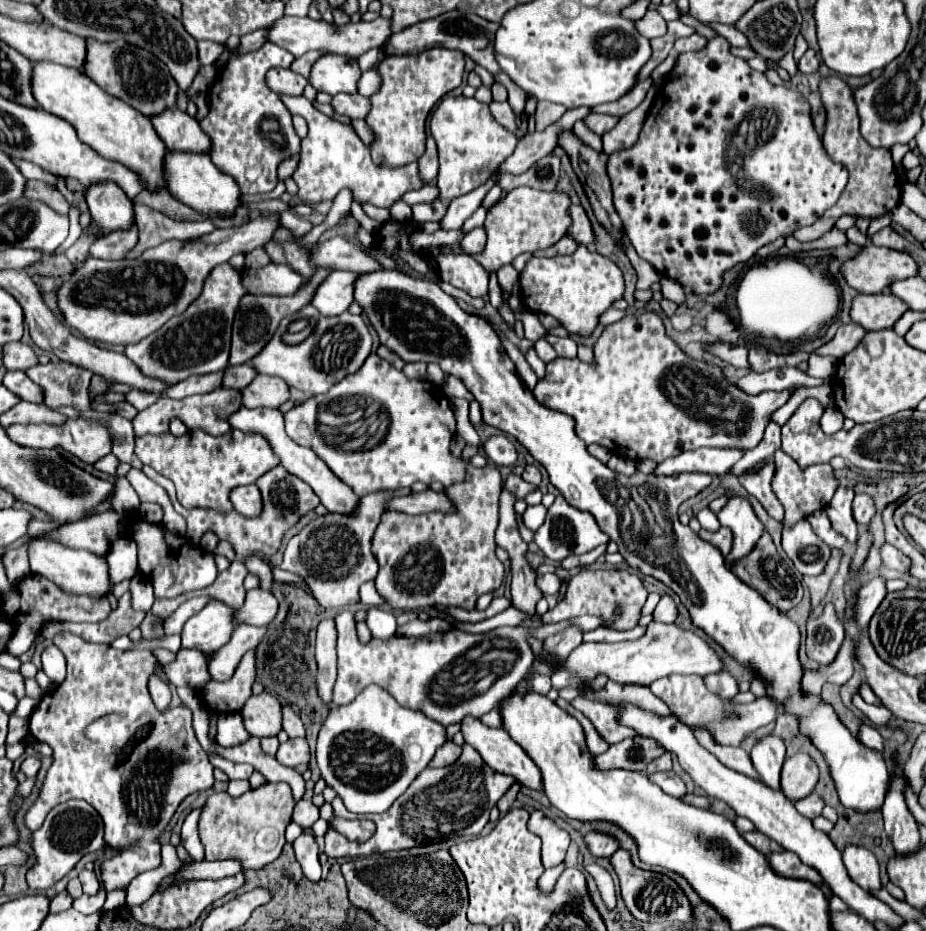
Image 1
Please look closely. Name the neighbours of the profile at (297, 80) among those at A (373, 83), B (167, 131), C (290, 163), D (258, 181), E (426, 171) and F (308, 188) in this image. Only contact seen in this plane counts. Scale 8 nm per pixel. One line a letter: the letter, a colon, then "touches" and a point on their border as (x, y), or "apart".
A: apart
B: apart
C: apart
D: touches (265, 79)
E: apart
F: touches (291, 95)

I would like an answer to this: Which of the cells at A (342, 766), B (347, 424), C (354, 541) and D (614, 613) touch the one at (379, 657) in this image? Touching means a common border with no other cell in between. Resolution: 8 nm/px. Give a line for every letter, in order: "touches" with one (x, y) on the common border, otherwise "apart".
A: touches (396, 701)
B: apart
C: touches (346, 607)
D: touches (576, 616)

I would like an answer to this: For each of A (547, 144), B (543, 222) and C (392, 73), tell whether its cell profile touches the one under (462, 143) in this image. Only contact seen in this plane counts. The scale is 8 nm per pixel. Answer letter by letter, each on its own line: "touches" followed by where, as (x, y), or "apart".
A: touches (507, 159)
B: apart
C: touches (441, 98)

